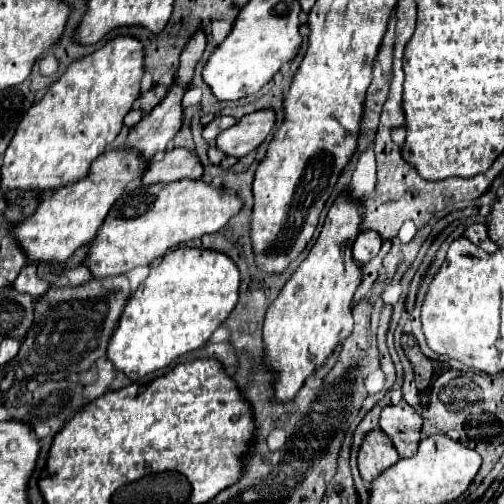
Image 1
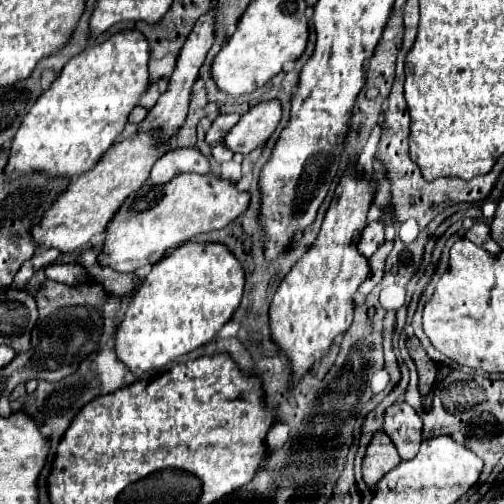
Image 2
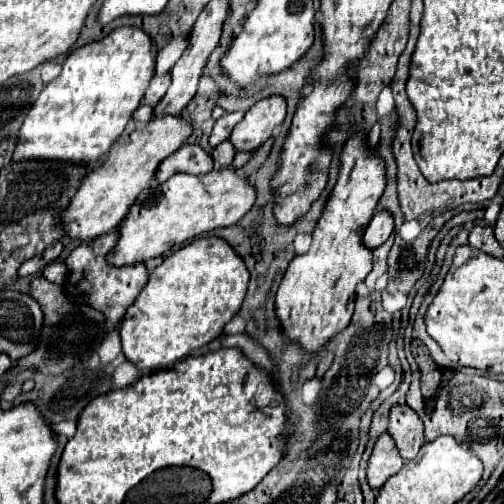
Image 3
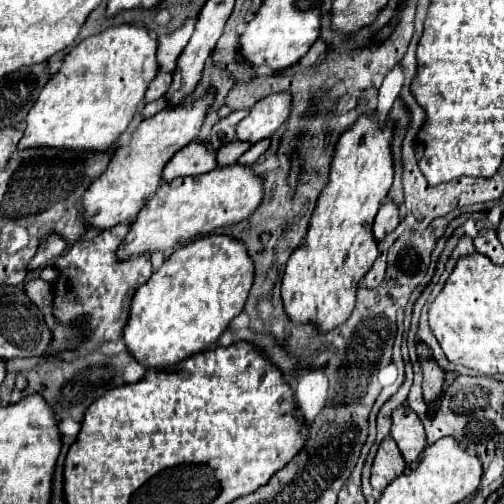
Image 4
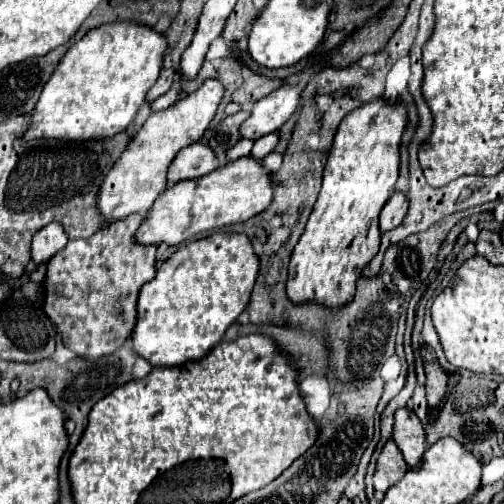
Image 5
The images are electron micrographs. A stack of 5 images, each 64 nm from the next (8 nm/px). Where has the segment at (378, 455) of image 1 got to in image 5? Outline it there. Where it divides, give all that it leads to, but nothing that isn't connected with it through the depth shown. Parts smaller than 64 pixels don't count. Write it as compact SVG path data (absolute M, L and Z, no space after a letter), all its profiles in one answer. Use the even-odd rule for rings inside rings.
M388 440L382 448L382 454L376 464L376 474L374 474L376 492L384 494L392 484L400 482L406 472L408 472L408 466L402 458L402 452L394 444L394 440Z

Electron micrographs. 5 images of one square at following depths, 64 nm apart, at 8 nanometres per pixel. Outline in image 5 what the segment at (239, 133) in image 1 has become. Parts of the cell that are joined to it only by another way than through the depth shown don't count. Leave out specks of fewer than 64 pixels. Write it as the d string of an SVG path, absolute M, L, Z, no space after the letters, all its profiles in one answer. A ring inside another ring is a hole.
M284 84L282 88L270 92L262 100L258 100L252 106L252 114L248 120L242 122L240 134L244 138L262 138L270 132L276 132L284 122L290 120L290 116L296 112L302 100L302 84L290 86Z

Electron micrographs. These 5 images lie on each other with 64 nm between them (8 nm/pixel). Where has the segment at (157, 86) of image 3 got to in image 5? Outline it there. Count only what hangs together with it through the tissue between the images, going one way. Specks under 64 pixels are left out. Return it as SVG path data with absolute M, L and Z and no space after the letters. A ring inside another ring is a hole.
M164 68L164 70L160 72L158 82L148 90L146 100L148 100L148 102L152 102L152 100L156 100L158 96L166 94L166 92L172 88L172 84L174 84L174 70L172 70L172 68Z

